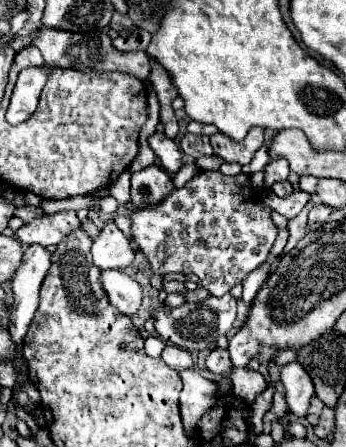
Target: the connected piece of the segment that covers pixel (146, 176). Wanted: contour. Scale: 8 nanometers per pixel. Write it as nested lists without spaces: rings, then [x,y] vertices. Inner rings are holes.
[[[157,164],[131,174],[131,204],[135,208],[153,206],[173,190],[169,174]]]

